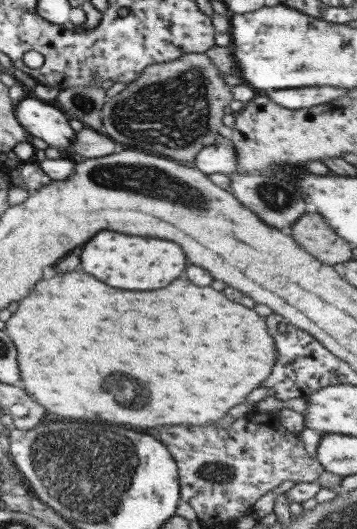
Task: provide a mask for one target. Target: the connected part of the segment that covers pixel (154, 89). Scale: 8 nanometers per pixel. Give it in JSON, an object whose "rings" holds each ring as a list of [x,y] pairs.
{"rings":[[[186,53],[173,61],[149,65],[119,94],[107,98],[102,109],[102,131],[123,148],[149,151],[191,164],[199,152],[218,142],[225,107],[234,97],[231,86],[207,54]]]}

